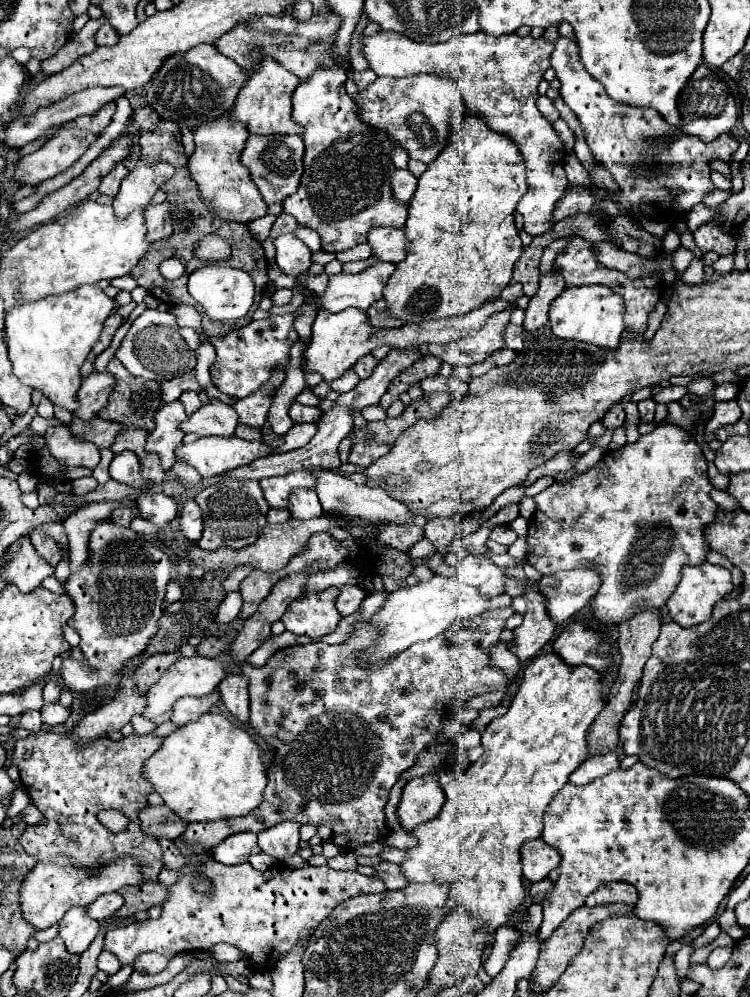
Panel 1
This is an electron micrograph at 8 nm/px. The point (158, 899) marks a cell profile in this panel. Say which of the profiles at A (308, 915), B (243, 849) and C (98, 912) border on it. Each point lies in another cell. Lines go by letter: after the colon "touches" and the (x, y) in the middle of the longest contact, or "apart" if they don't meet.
A: touches (167, 898)
B: apart
C: touches (123, 902)

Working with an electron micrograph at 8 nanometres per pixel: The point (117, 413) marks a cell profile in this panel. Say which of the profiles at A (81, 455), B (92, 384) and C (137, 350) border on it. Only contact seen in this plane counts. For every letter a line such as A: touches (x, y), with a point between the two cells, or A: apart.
A: apart
B: touches (110, 391)
C: touches (139, 376)

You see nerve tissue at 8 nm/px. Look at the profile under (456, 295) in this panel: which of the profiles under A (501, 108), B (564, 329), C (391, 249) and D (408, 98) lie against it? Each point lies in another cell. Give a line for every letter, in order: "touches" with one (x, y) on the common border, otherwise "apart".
A: touches (513, 141)
B: apart
C: touches (407, 246)
D: touches (448, 136)

